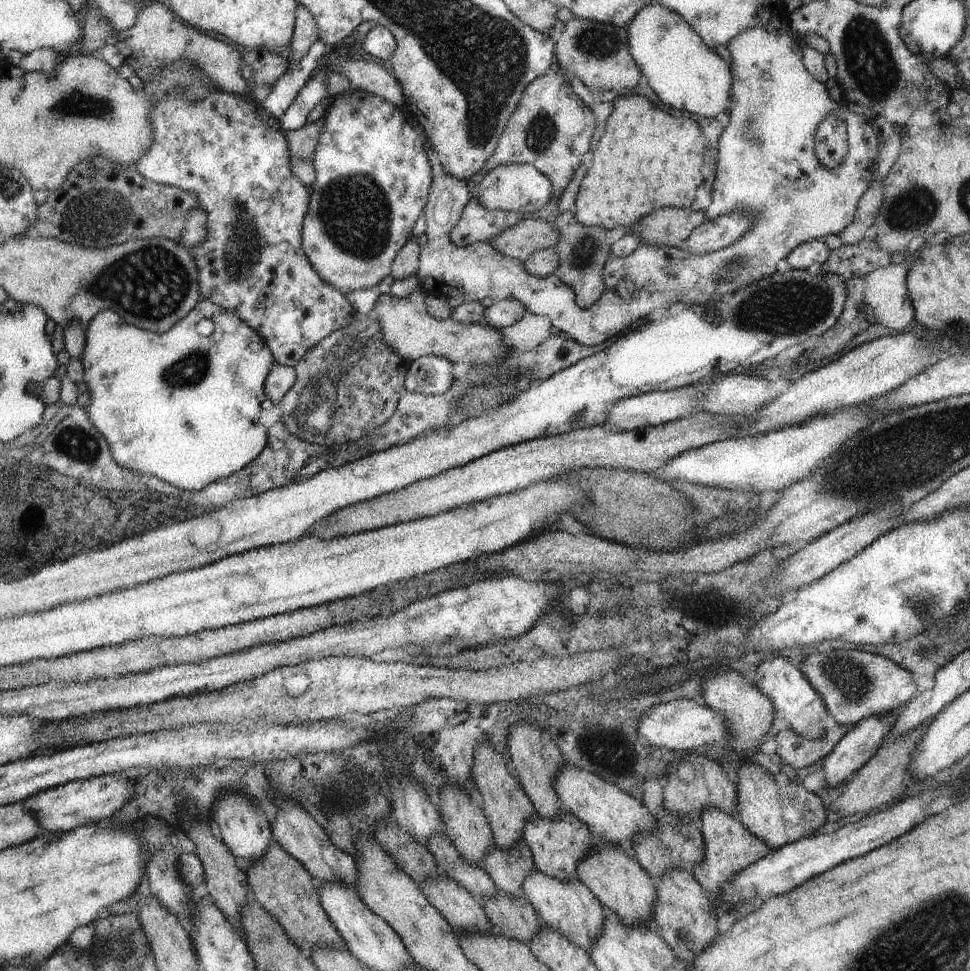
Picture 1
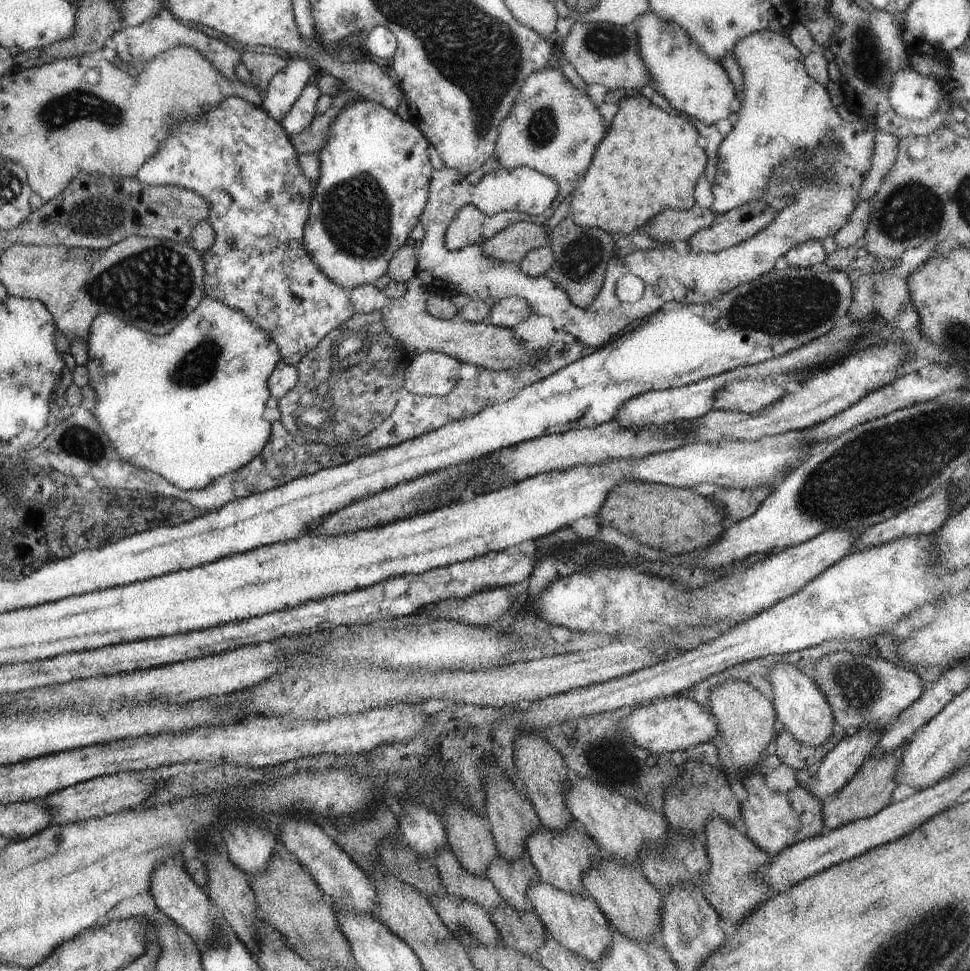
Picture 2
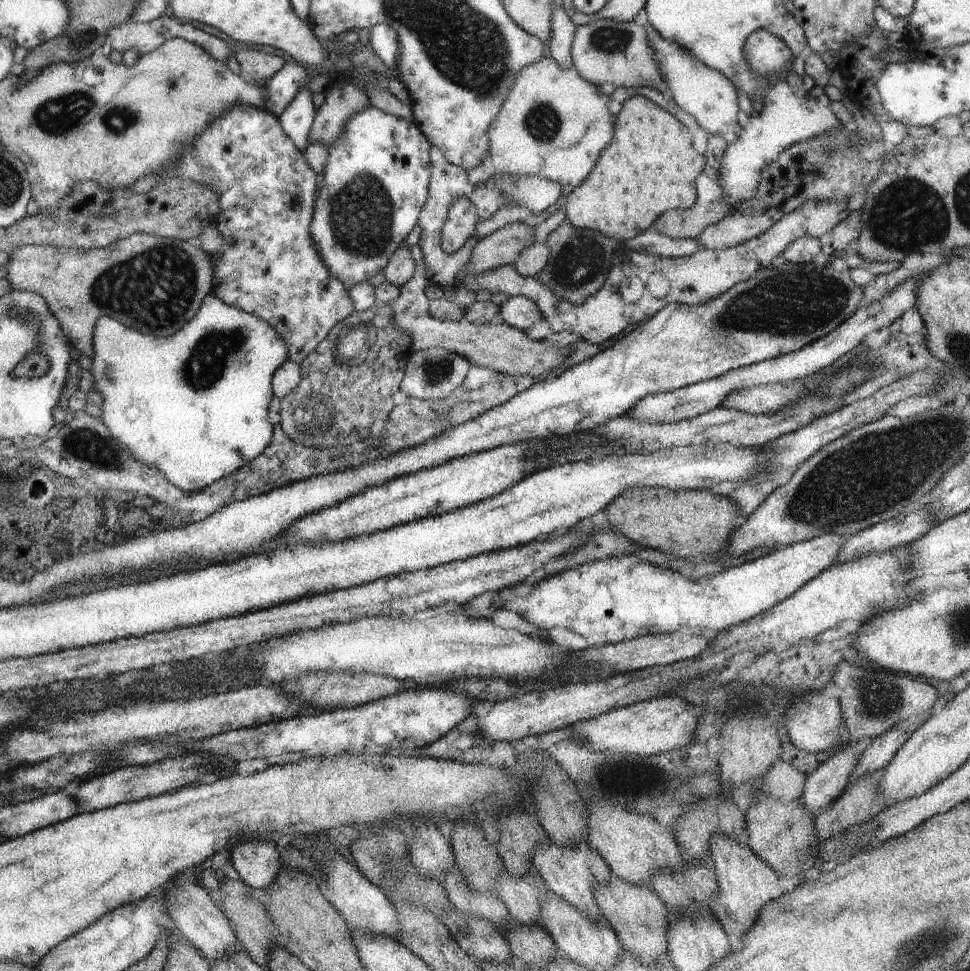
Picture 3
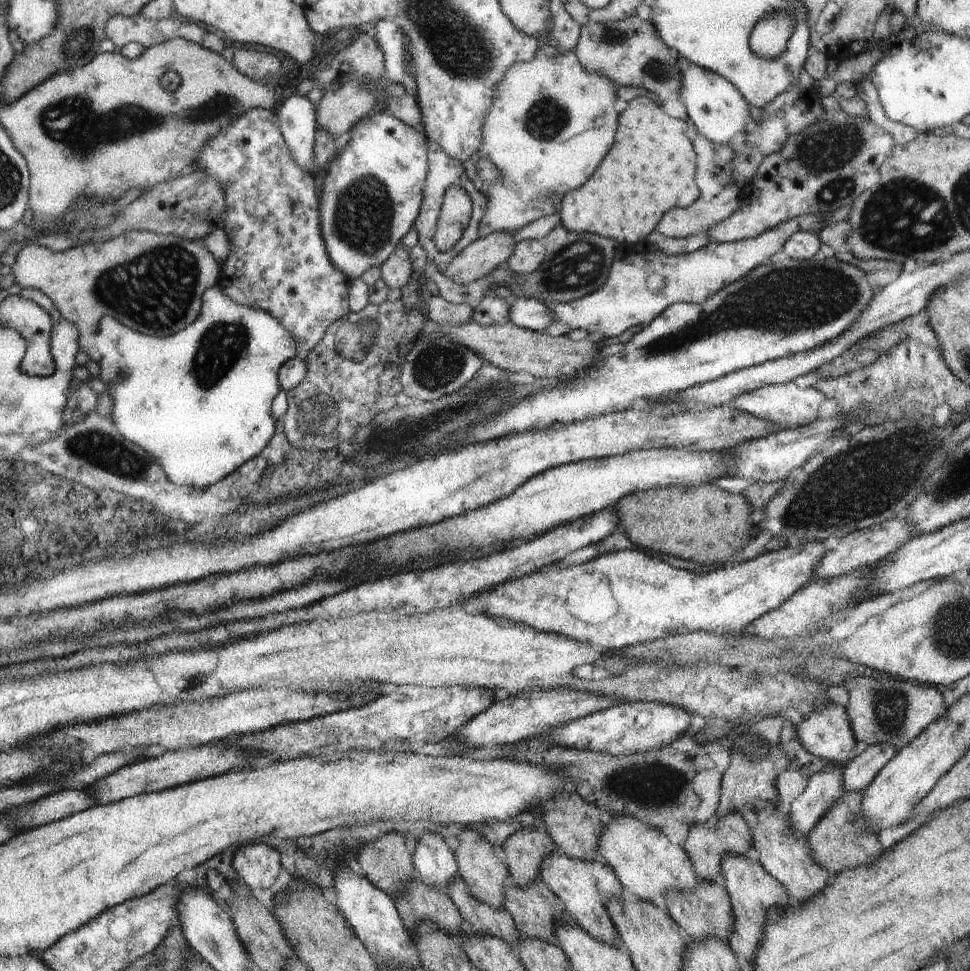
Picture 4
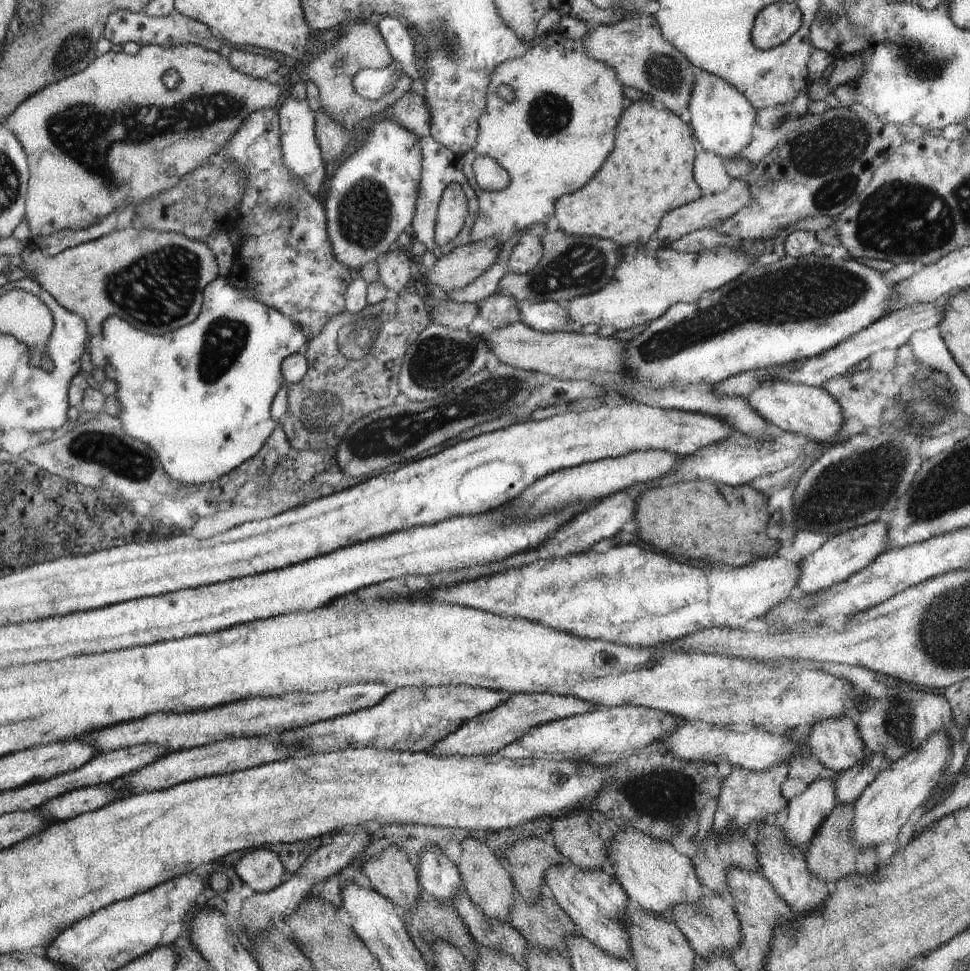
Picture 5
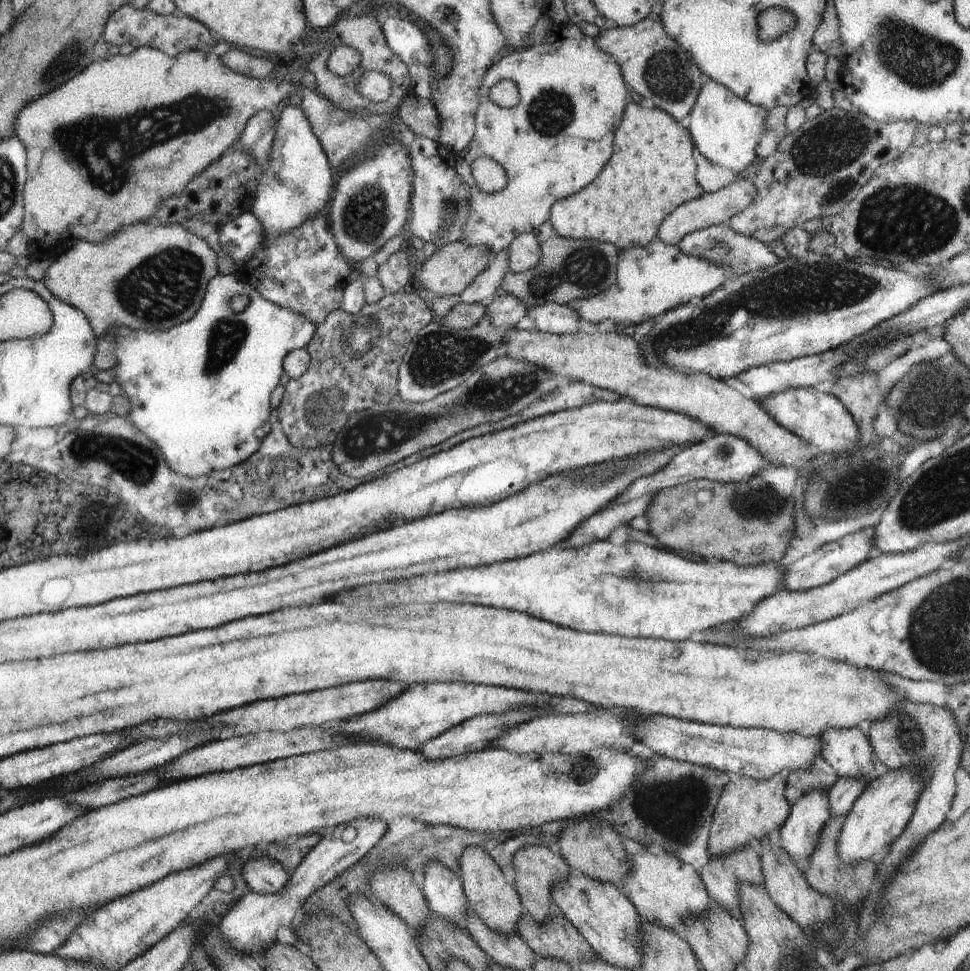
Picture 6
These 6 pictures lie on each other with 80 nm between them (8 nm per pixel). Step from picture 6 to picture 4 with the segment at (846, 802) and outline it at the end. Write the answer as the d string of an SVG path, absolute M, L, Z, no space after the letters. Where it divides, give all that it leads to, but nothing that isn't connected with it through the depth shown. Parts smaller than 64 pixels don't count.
M878 743L868 745L859 756L854 756L843 767L842 782L845 792L864 792L874 777L894 758L892 745Z

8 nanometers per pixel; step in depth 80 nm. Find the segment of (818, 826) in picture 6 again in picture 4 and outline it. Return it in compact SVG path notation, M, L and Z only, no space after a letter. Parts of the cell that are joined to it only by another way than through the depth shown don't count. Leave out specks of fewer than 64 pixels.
M833 766L814 773L807 779L807 787L792 802L789 817L792 826L805 837L818 824L818 821L834 806L845 793L842 782L843 768Z

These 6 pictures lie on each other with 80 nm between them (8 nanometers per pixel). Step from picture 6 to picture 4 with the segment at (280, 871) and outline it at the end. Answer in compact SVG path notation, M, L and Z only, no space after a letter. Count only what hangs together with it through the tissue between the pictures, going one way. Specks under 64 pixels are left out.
M264 841L240 845L232 864L251 889L270 888L282 870L280 853Z

